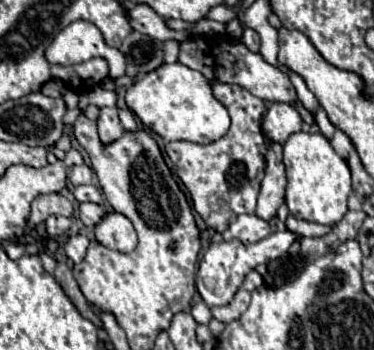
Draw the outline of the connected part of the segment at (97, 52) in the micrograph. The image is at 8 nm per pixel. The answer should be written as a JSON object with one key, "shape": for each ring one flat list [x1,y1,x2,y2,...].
{"shape":[[77,20,57,34,45,56,53,64,79,64,91,58,103,58,109,64,109,76,125,74,125,56,105,44,99,28,91,22]]}

